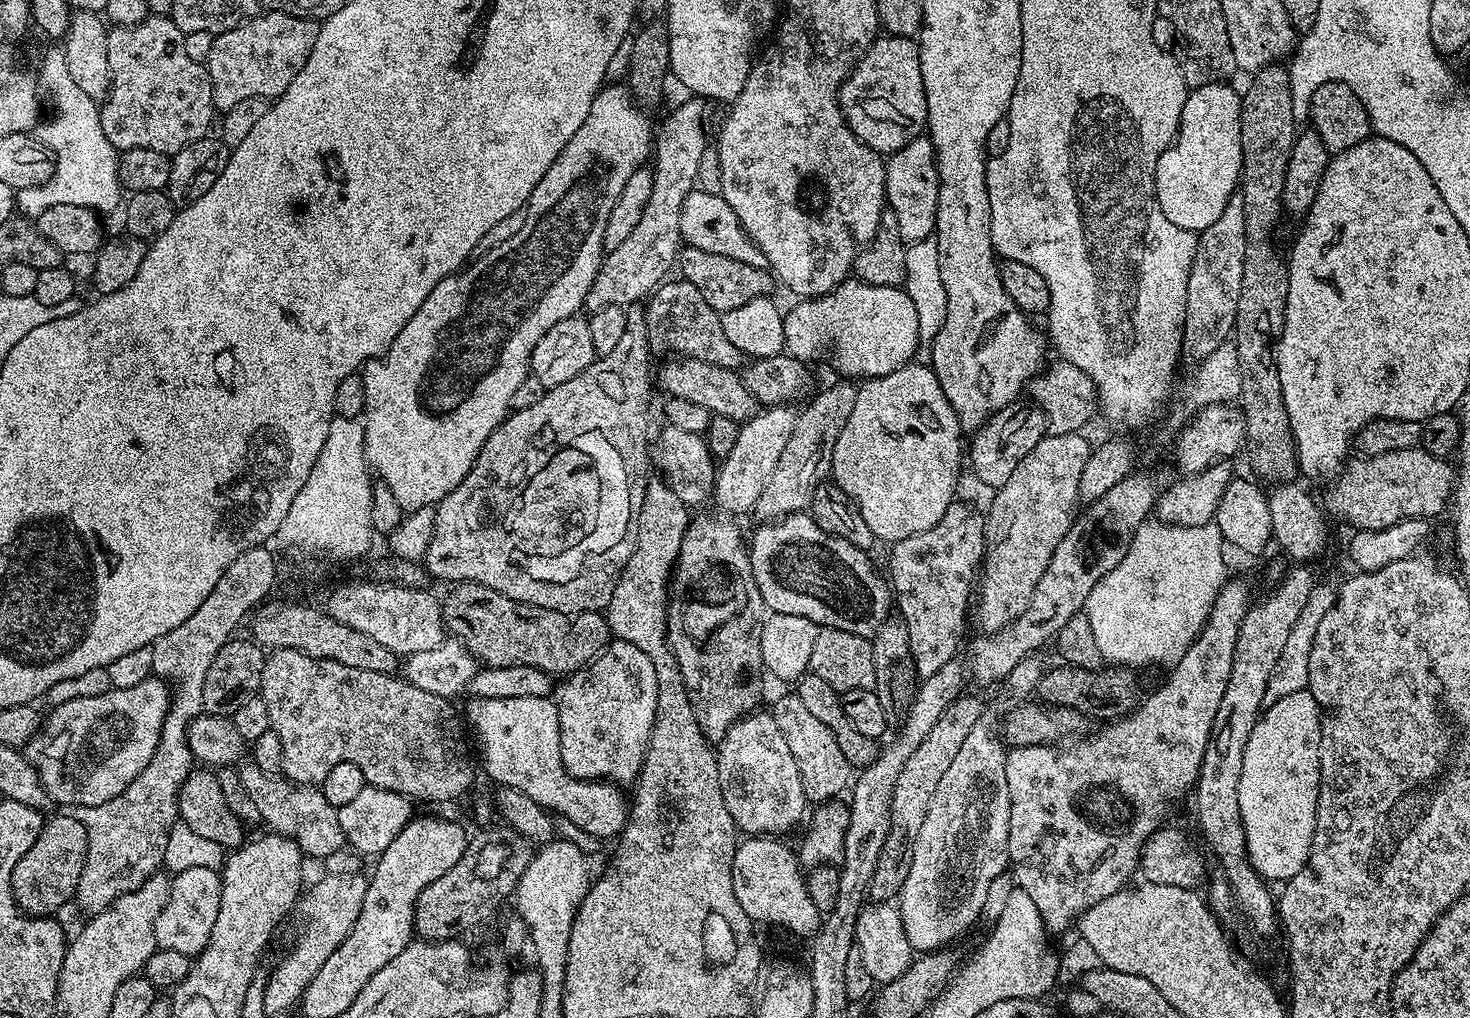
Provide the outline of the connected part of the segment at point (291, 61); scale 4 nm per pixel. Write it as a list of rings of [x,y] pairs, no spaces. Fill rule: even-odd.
[[[263,12],[261,16],[249,16],[244,23],[219,33],[212,41],[210,58],[206,61],[213,105],[226,113],[246,98],[281,96],[286,86],[294,82],[294,74],[306,66],[319,29],[320,24],[306,16]]]

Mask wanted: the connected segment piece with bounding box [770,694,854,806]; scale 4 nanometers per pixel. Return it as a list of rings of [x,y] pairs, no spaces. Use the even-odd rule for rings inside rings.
[[[794,694],[778,697],[770,705],[770,711],[774,722],[778,722],[778,730],[782,730],[782,738],[786,738],[786,746],[790,746],[790,754],[794,754],[794,762],[798,762],[805,801],[816,806],[835,801],[840,796],[839,792],[849,787],[854,769],[846,762],[846,754],[842,754],[838,742],[834,742],[834,734],[830,734],[830,730],[826,730],[810,710],[806,710],[802,698]]]

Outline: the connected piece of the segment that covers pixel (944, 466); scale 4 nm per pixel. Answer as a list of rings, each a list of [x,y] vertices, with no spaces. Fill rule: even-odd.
[[[909,362],[902,365],[900,369],[894,370],[893,373],[882,377],[865,379],[857,387],[856,397],[854,398],[854,410],[850,410],[850,418],[846,418],[846,426],[842,426],[842,430],[834,442],[830,476],[834,483],[848,495],[849,501],[854,505],[856,511],[862,514],[866,526],[870,526],[872,535],[877,541],[888,540],[887,542],[895,542],[902,538],[910,538],[914,534],[922,534],[922,530],[930,530],[930,526],[936,525],[938,518],[942,518],[942,514],[946,514],[946,510],[957,499],[956,487],[960,484],[960,464],[962,468],[960,436],[962,437],[960,420],[954,414],[946,394],[942,394],[940,383],[936,380],[931,367],[927,364]]]

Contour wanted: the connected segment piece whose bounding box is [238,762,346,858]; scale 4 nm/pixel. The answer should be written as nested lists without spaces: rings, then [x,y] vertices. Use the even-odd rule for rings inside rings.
[[[251,762],[241,763],[238,771],[242,786],[246,786],[246,794],[250,794],[254,806],[258,806],[260,820],[268,823],[275,835],[291,838],[305,857],[323,858],[345,847],[344,831],[336,817],[336,809],[326,802],[319,787],[301,786],[287,778],[268,776]]]

